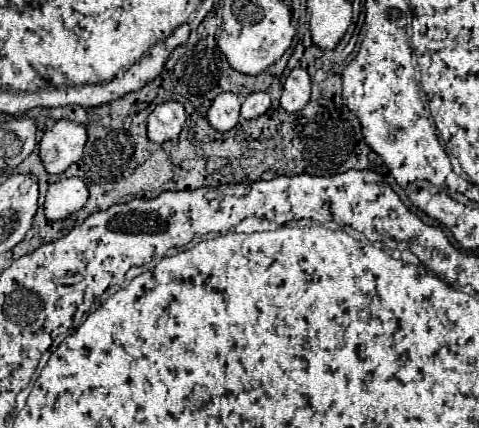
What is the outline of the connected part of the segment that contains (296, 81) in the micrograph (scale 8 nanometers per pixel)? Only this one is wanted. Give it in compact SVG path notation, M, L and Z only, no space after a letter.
M298 67L288 75L282 87L280 105L292 113L292 111L300 111L302 107L306 107L308 101L310 101L310 75L306 69Z

